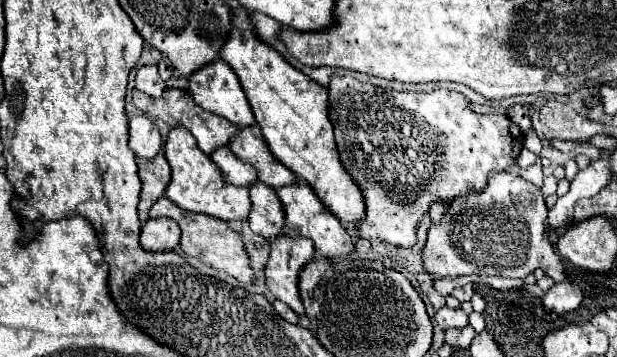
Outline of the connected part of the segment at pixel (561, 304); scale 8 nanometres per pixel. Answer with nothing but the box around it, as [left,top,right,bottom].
[543,280,583,314]

